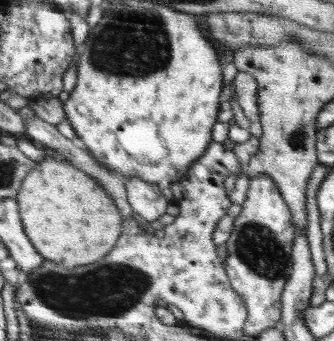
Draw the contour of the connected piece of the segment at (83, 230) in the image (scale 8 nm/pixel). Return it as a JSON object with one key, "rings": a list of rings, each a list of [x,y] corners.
{"rings":[[[46,155],[25,179],[17,200],[22,208],[27,234],[31,234],[31,240],[35,242],[35,246],[39,246],[39,252],[46,260],[63,262],[71,268],[95,264],[109,254],[117,245],[118,239],[122,237],[123,214],[119,212],[118,204],[115,204],[109,192],[95,179],[95,176],[87,175],[83,168],[75,167],[74,163],[62,159]]]}

